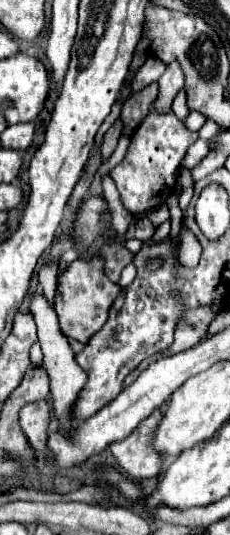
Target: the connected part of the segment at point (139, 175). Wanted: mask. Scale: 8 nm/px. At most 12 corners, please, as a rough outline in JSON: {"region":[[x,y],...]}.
{"region":[[152,111],[110,171],[140,217],[176,187],[198,133]]}

